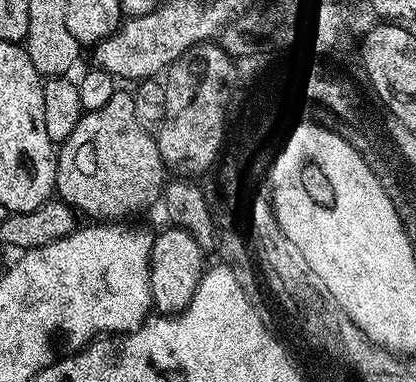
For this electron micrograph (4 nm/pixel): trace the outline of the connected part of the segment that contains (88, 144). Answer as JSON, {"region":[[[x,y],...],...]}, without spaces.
{"region":[[[113,91],[112,97],[93,112],[84,112],[73,132],[59,145],[56,156],[55,195],[75,209],[81,217],[92,216],[96,222],[120,222],[124,216],[140,212],[152,199],[157,199],[162,188],[162,161],[156,149],[153,133],[141,124],[135,114],[135,102],[131,91]]]}

